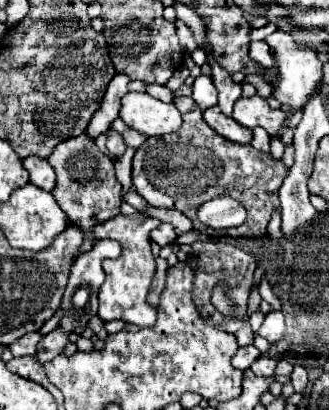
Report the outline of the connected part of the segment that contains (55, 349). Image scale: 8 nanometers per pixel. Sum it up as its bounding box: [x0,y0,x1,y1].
[37,328,69,362]

